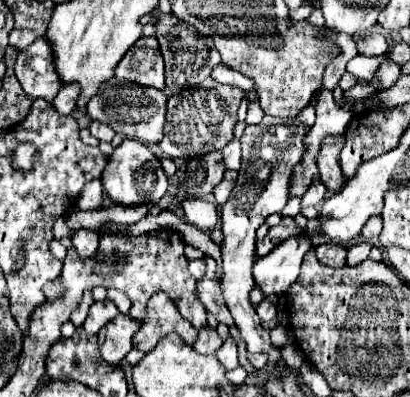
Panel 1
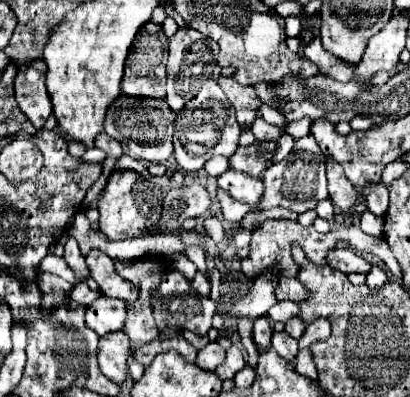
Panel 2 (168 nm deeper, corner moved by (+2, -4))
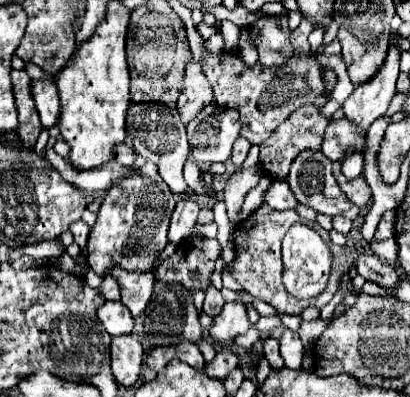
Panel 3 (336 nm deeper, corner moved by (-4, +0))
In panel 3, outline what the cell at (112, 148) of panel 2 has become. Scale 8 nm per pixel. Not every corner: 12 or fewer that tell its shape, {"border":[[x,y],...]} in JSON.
{"border":[[130,145],[116,147],[114,159],[132,167],[136,153]]}

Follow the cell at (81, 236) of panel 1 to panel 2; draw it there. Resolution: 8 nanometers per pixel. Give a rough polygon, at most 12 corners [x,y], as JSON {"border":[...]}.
{"border":[[86,253],[90,275],[104,295],[134,301],[134,287],[114,271],[106,253]]}

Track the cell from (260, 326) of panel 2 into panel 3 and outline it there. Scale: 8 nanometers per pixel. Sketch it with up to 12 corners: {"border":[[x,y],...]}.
{"border":[[264,339],[264,357],[272,369],[280,371],[284,359],[278,341]]}

